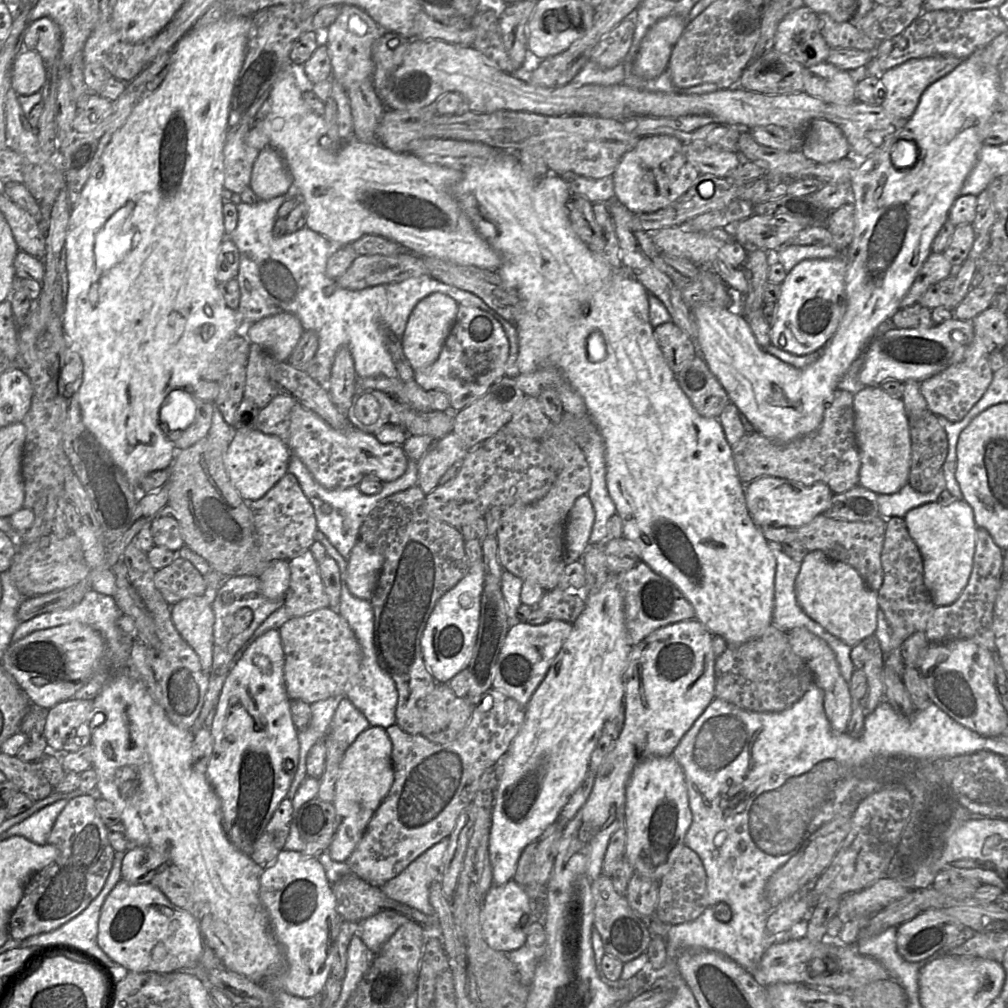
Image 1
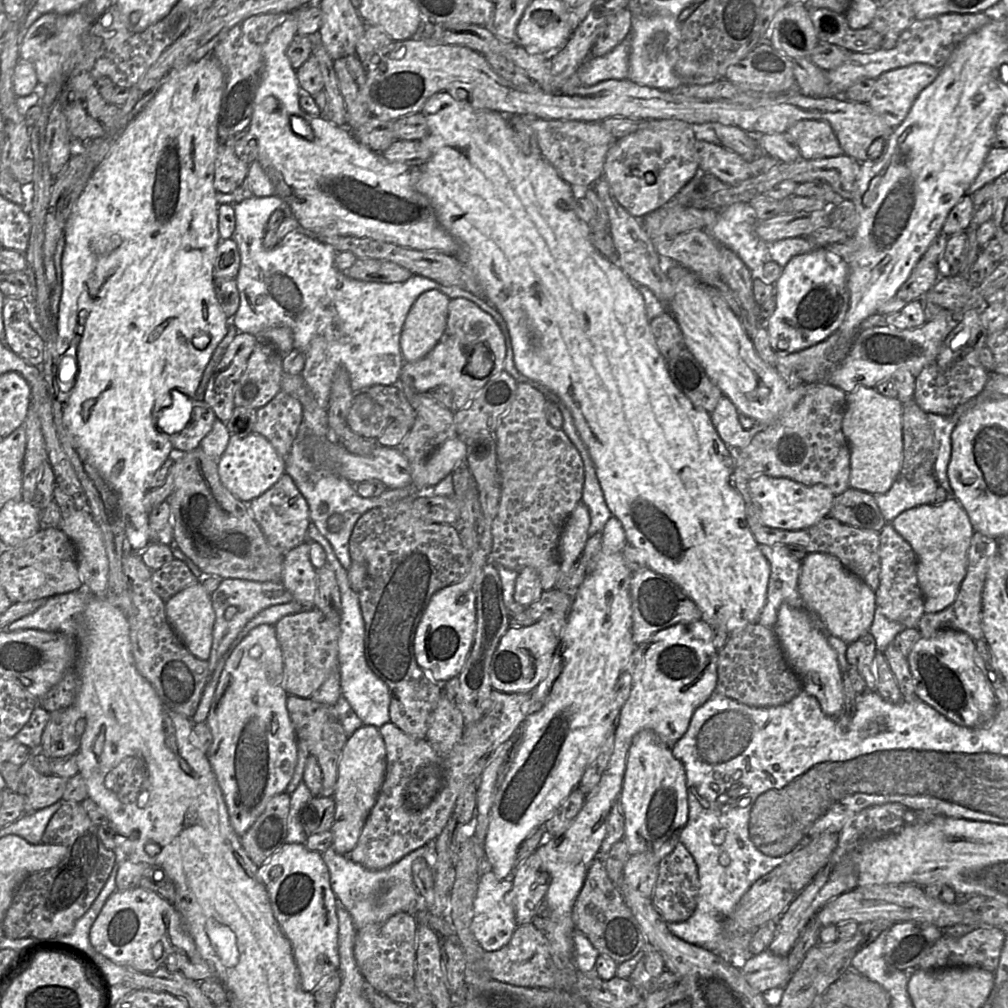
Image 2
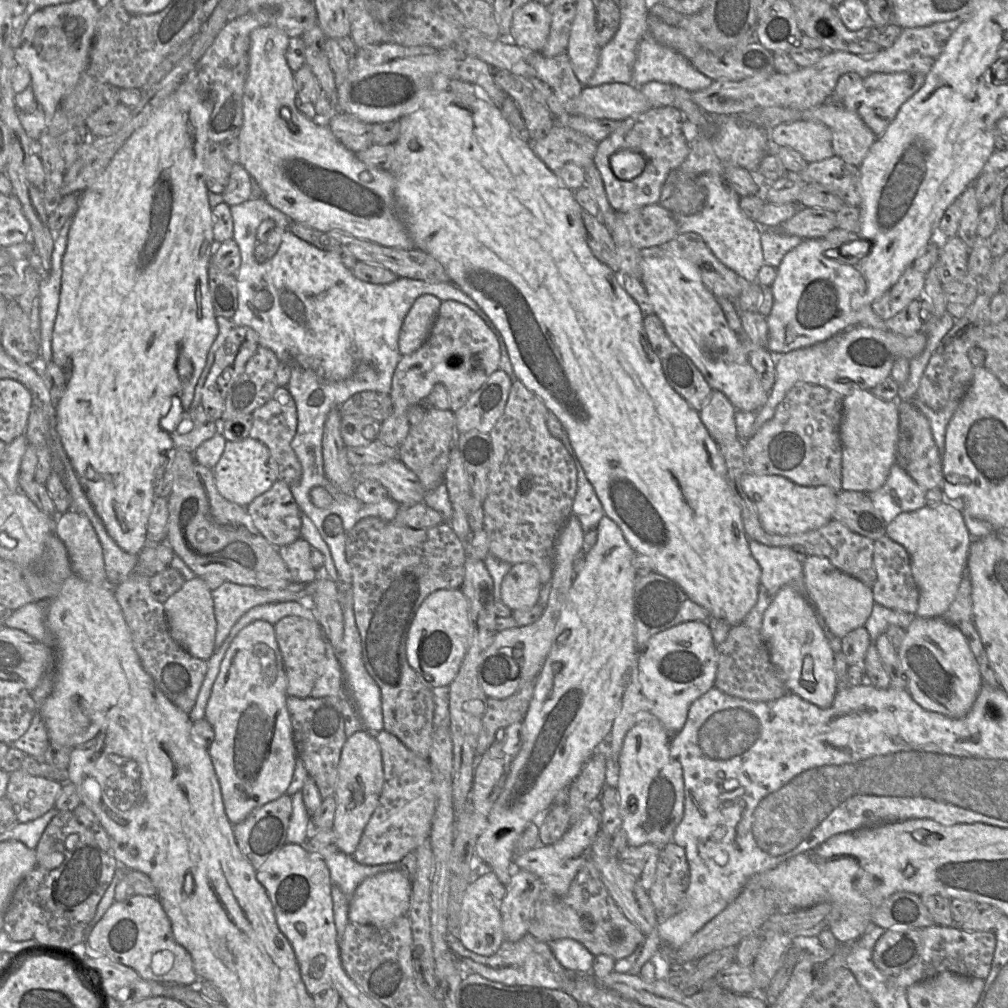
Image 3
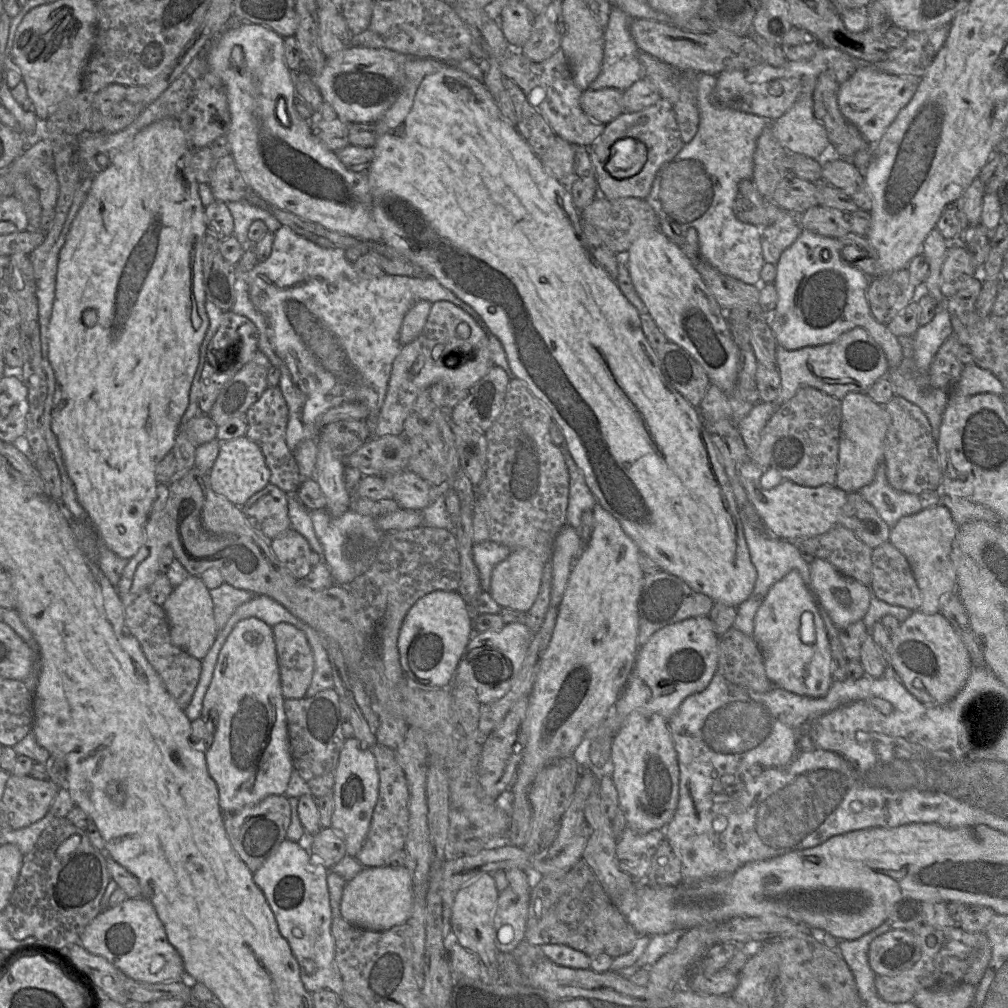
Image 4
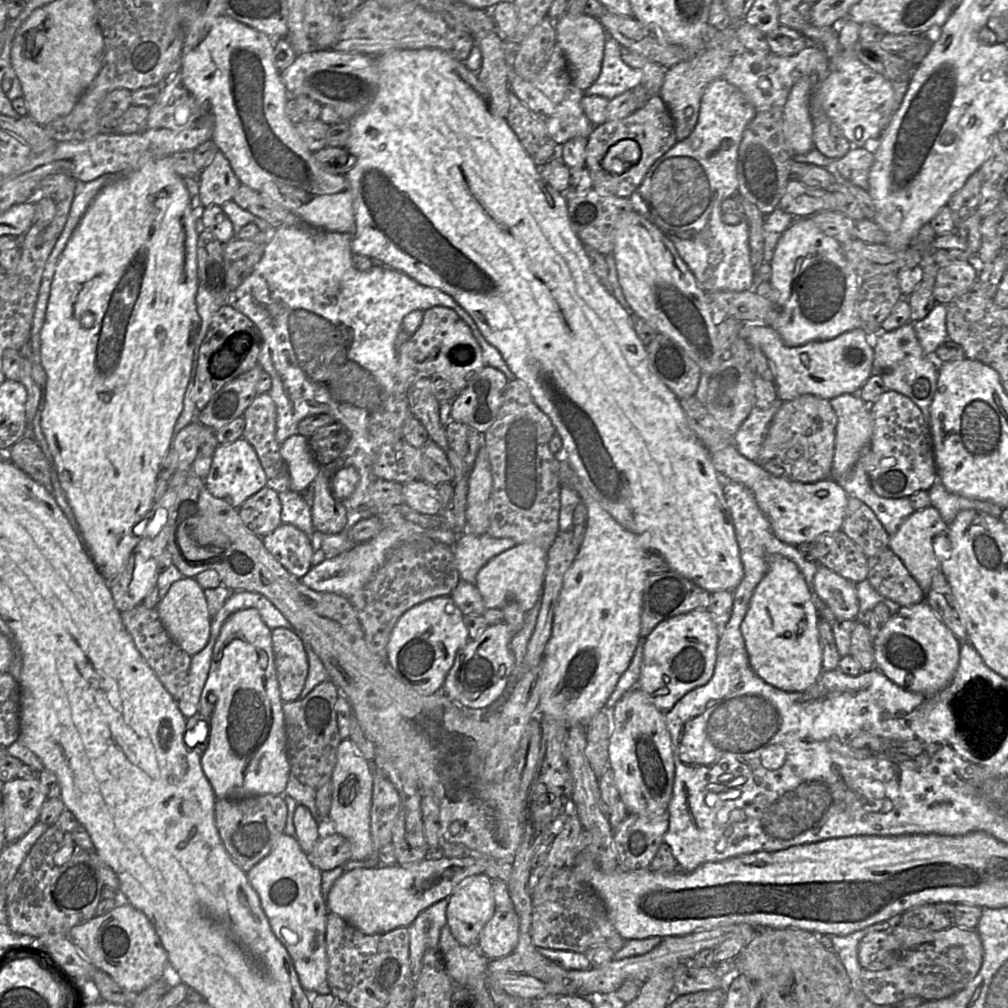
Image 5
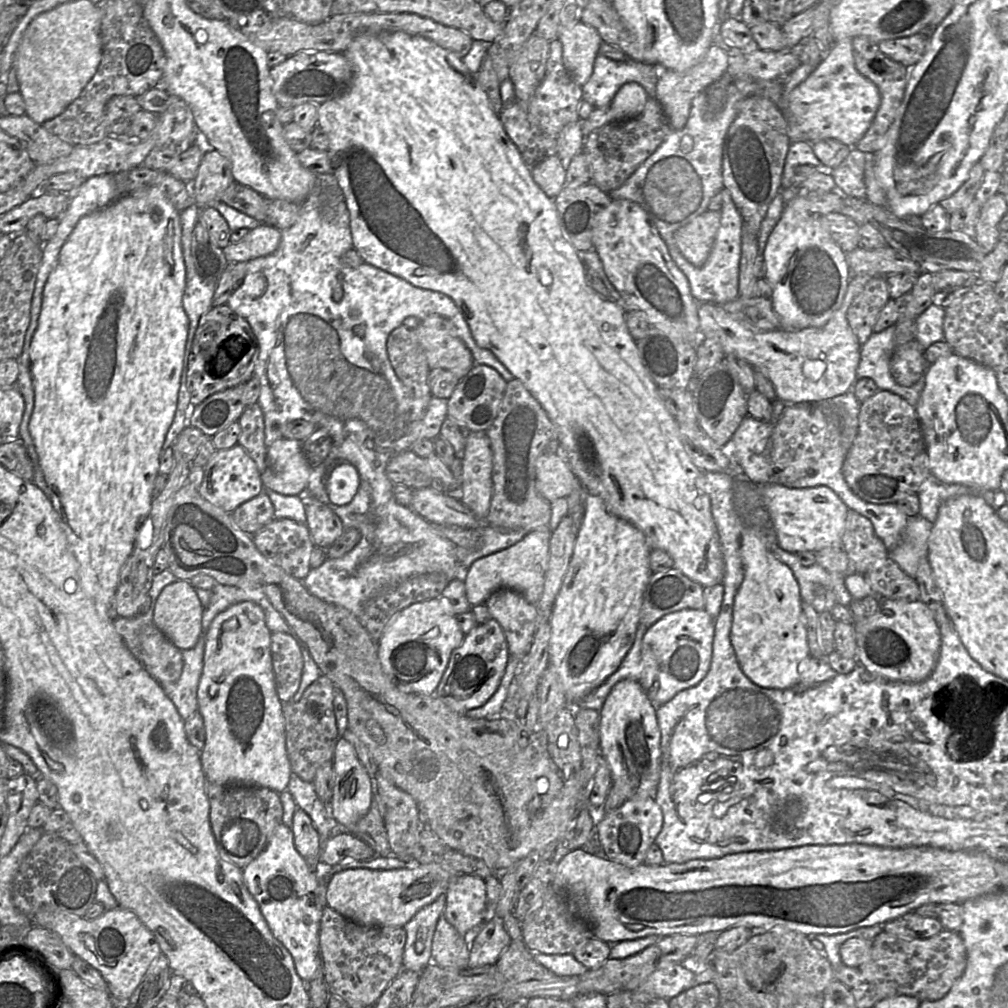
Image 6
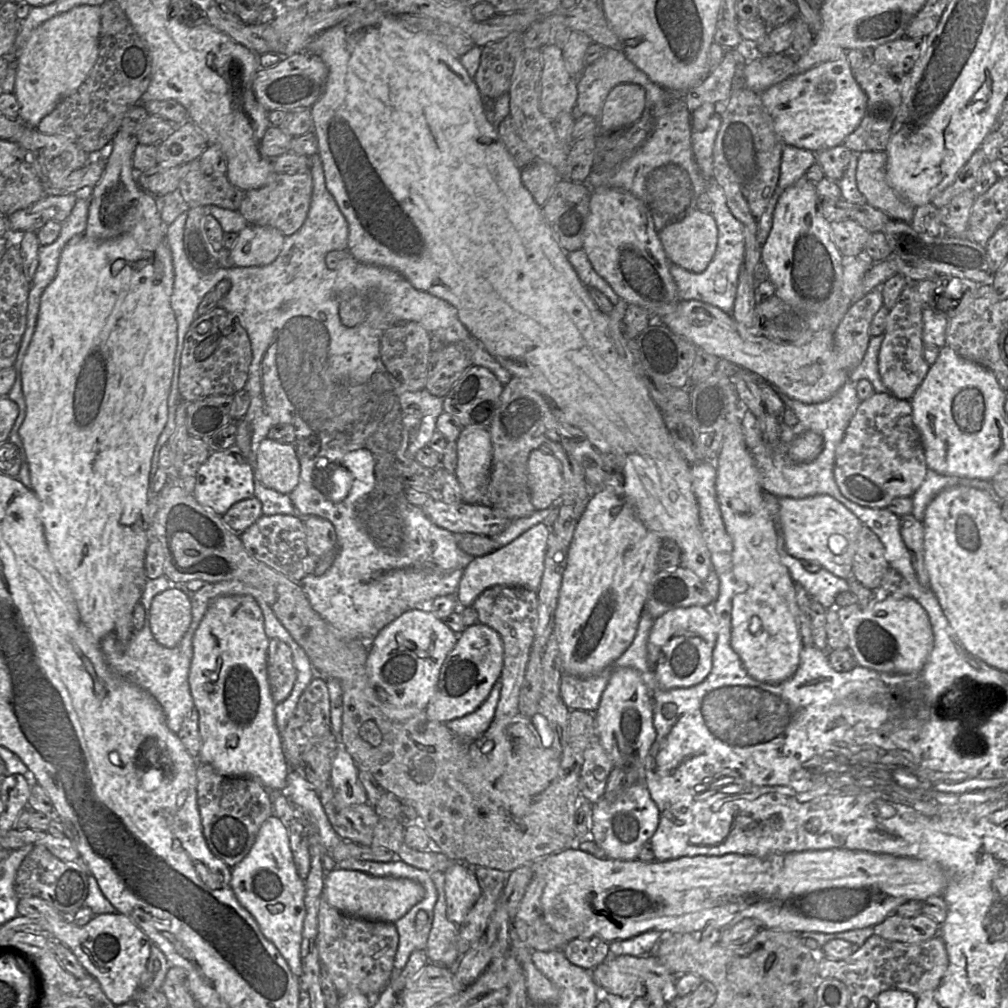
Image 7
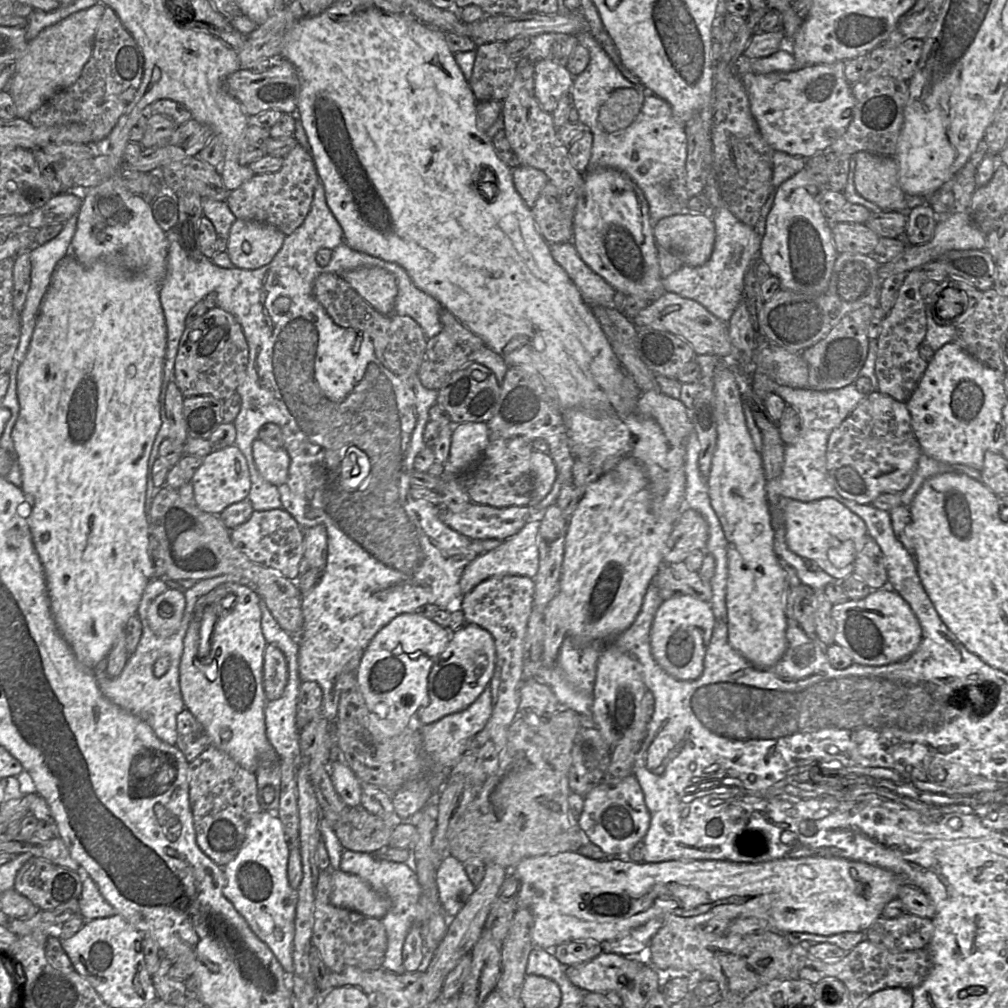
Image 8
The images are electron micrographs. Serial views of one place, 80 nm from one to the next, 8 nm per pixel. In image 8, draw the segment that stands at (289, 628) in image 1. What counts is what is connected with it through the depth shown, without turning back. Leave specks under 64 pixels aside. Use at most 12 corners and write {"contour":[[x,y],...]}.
{"contour":[[268,644],[263,662],[267,701],[281,697],[288,677],[284,653]]}

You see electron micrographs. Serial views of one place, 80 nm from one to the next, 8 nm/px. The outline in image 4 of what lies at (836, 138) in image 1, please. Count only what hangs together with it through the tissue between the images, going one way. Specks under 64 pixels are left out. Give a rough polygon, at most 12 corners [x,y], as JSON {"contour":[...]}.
{"contour":[[800,95],[770,123],[789,153],[823,160],[831,151],[813,115]]}

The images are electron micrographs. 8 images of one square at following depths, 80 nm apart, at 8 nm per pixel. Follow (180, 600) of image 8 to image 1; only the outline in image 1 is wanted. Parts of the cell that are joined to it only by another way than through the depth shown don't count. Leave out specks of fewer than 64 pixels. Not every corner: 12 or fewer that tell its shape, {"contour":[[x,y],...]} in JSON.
{"contour":[[203,596],[171,606],[172,622],[212,666],[214,612]]}

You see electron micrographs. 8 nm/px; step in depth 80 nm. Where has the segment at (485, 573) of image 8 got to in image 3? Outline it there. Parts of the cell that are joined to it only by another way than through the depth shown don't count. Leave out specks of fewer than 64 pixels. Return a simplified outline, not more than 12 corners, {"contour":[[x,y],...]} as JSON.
{"contour":[[514,564],[502,580],[511,610],[531,608],[541,587],[535,566]]}

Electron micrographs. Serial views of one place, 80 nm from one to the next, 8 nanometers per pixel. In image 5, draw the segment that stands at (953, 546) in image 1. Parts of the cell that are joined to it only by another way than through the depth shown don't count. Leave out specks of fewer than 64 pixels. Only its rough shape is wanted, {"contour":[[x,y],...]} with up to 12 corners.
{"contour":[[930,506],[890,536],[925,595],[941,565],[933,540],[948,524]]}

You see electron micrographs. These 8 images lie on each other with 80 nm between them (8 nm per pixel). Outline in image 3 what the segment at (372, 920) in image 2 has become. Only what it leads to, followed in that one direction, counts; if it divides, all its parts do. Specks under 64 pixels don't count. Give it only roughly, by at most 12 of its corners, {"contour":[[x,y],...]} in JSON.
{"contour":[[341,851],[326,857],[332,884],[349,900],[366,878],[398,862],[364,865]]}

